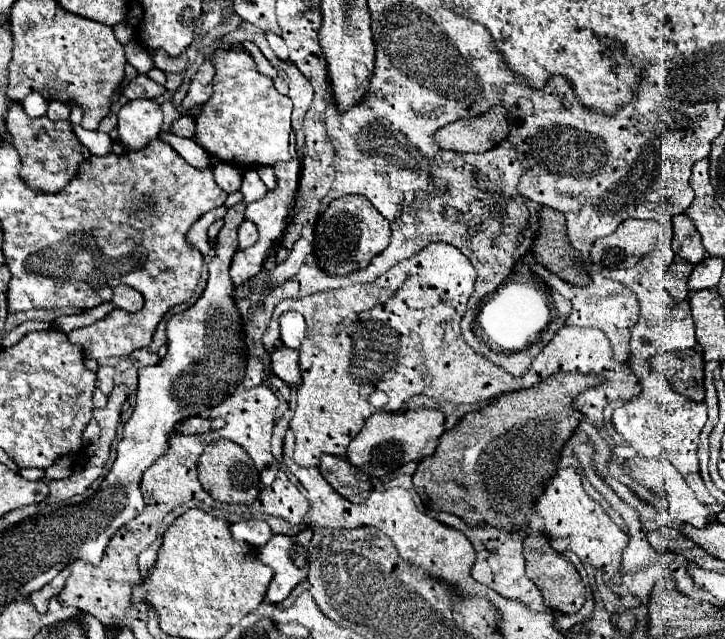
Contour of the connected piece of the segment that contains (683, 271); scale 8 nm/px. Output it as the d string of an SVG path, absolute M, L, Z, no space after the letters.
M675 260L667 274L665 274L665 290L673 296L675 302L681 302L687 298L689 290L687 290L687 278L691 274L693 266L689 266L689 262L681 262L681 260Z

